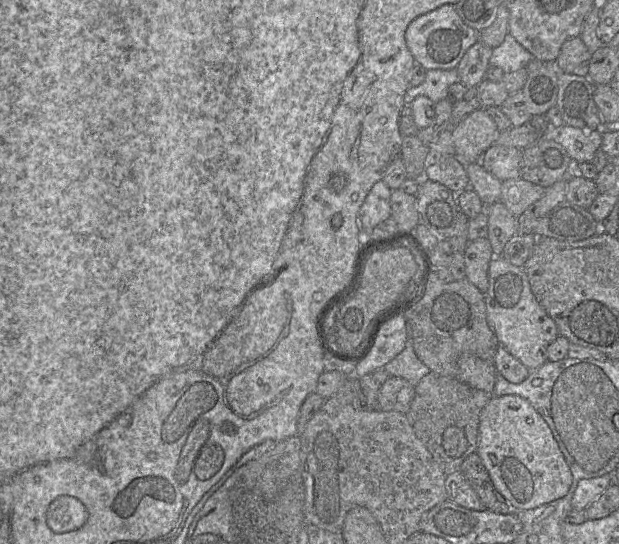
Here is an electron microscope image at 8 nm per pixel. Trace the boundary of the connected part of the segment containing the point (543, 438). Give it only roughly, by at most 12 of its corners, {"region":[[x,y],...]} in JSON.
{"region":[[517,395],[482,409],[476,454],[514,510],[573,481],[550,427]]}

